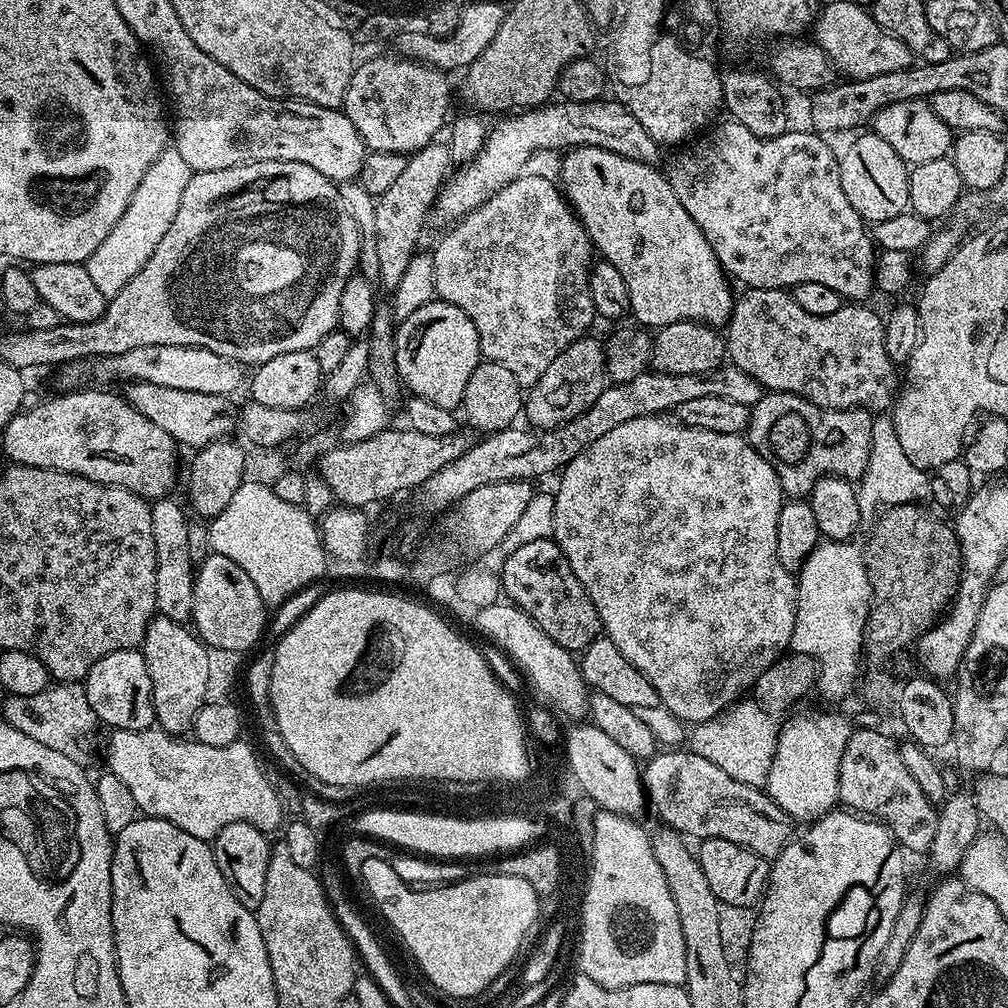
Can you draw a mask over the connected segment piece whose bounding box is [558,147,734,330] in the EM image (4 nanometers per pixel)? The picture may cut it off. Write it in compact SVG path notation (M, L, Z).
M573 147L563 156L559 187L580 217L593 249L622 274L630 294L631 319L648 330L679 320L727 325L734 303L730 277L710 250L706 234L698 230L698 222L678 202L667 175L659 167L610 150Z

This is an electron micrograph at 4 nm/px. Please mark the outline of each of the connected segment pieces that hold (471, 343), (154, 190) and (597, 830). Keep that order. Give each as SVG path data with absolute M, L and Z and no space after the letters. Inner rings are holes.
M433 298L399 321L395 339L399 383L408 387L413 396L427 398L443 408L459 409L466 394L466 382L470 382L470 374L482 363L474 322L458 306Z
M175 146L165 148L164 153L155 160L146 170L142 182L138 182L138 190L134 190L134 196L126 206L122 218L106 238L102 238L102 244L94 254L86 261L86 267L90 278L94 278L94 286L102 290L106 298L111 298L146 266L150 254L154 254L158 242L170 230L170 222L174 222L174 214L178 214L178 205L182 202L182 193L186 190L186 182L190 182L193 170L186 166L182 154L178 154Z
M597 811L593 818L594 824L594 861L596 862L596 870L593 873L592 886L584 886L582 894L584 895L584 905L580 908L580 953L577 954L576 960L580 963L579 971L586 978L590 978L594 982L598 982L598 986L603 988L625 988L626 986L634 986L635 984L678 984L683 985L686 981L686 938L682 930L682 922L678 922L678 906L674 902L674 898L670 898L670 886L666 886L666 874L662 874L662 866L658 866L658 858L654 858L654 850L652 849L652 838L649 829L644 829L642 825L631 816L619 816L616 812Z

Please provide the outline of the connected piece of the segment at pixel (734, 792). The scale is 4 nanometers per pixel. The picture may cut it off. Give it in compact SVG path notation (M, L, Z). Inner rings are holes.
M660 750L642 768L642 783L646 789L647 799L656 807L667 827L676 829L685 837L709 840L710 838L726 838L726 842L734 842L746 850L765 858L774 858L793 839L794 821L787 816L778 805L768 797L767 791L746 786L738 782L738 778L730 778L726 770L714 766L714 762L706 762L698 753L685 750Z

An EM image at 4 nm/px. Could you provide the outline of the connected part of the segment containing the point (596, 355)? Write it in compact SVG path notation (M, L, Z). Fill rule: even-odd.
M580 337L558 354L534 387L525 393L522 414L533 429L552 429L564 425L597 401L598 395L606 386L607 372L603 343L590 337Z

